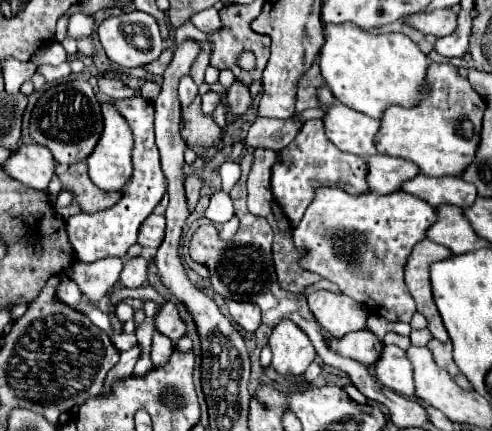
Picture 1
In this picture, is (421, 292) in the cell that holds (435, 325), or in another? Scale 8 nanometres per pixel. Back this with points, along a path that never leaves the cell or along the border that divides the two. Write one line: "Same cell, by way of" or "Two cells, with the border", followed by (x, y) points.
Same cell, by way of (427, 309)

